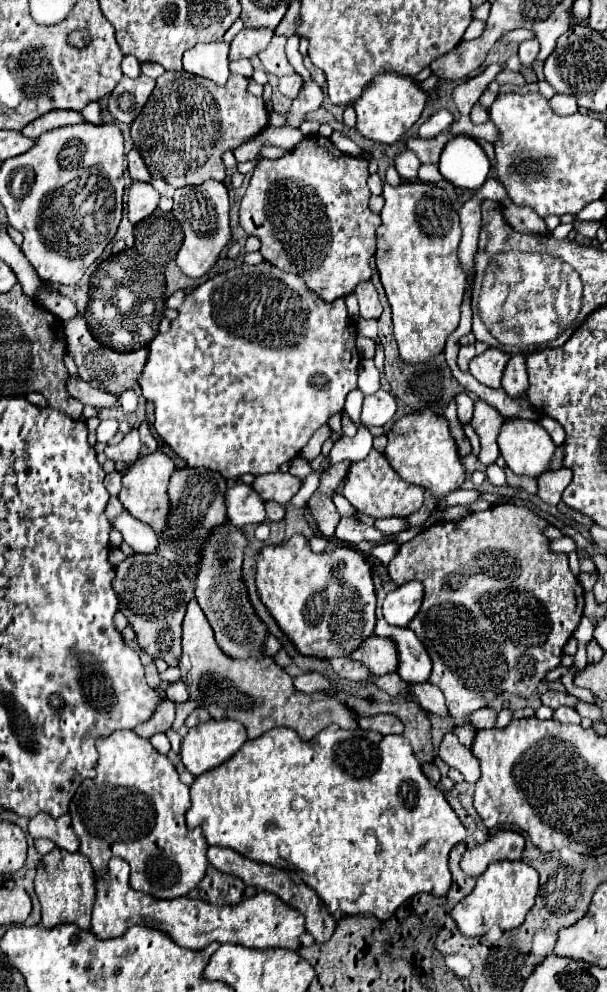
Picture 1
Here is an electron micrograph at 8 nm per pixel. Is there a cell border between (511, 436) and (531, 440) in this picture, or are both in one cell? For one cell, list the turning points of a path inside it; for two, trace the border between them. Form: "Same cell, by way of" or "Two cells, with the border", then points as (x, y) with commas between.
Same cell, by way of (521, 439)

